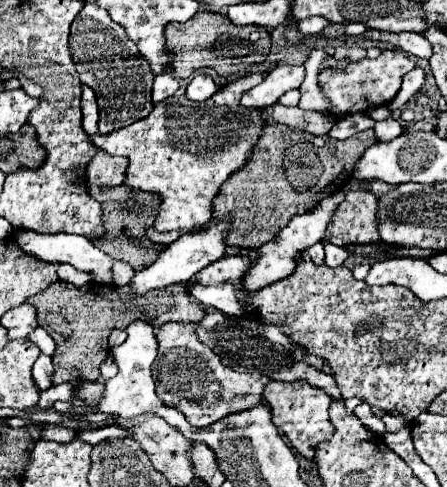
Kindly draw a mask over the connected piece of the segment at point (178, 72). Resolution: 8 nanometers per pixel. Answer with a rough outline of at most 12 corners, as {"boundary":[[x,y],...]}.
{"boundary":[[211,11],[169,23],[173,75],[221,77],[265,61],[271,35]]}

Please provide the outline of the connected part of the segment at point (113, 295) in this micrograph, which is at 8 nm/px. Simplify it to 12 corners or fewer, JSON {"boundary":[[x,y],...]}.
{"boundary":[[53,283],[33,295],[53,383],[99,379],[107,337],[139,319],[197,323],[187,285]]}

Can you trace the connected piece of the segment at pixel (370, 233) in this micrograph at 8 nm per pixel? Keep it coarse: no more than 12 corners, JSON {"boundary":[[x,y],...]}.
{"boundary":[[345,189],[323,243],[379,241],[377,197]]}

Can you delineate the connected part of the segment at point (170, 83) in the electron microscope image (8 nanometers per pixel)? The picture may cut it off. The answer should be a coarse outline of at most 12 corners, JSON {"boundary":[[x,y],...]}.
{"boundary":[[171,73],[157,75],[153,103],[175,95],[179,81]]}

